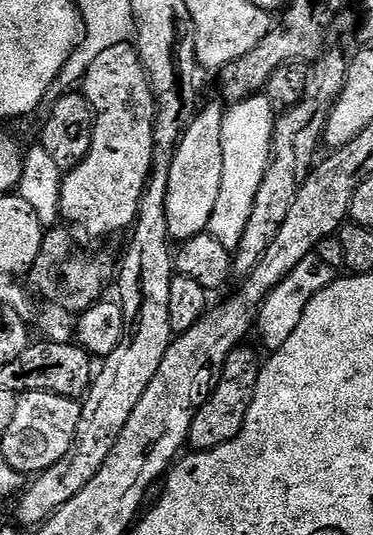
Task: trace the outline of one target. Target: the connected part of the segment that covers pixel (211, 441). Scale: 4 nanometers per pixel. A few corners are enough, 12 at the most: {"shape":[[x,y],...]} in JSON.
{"shape":[[242,344],[219,367],[213,395],[196,407],[190,451],[235,440],[261,366]]}

